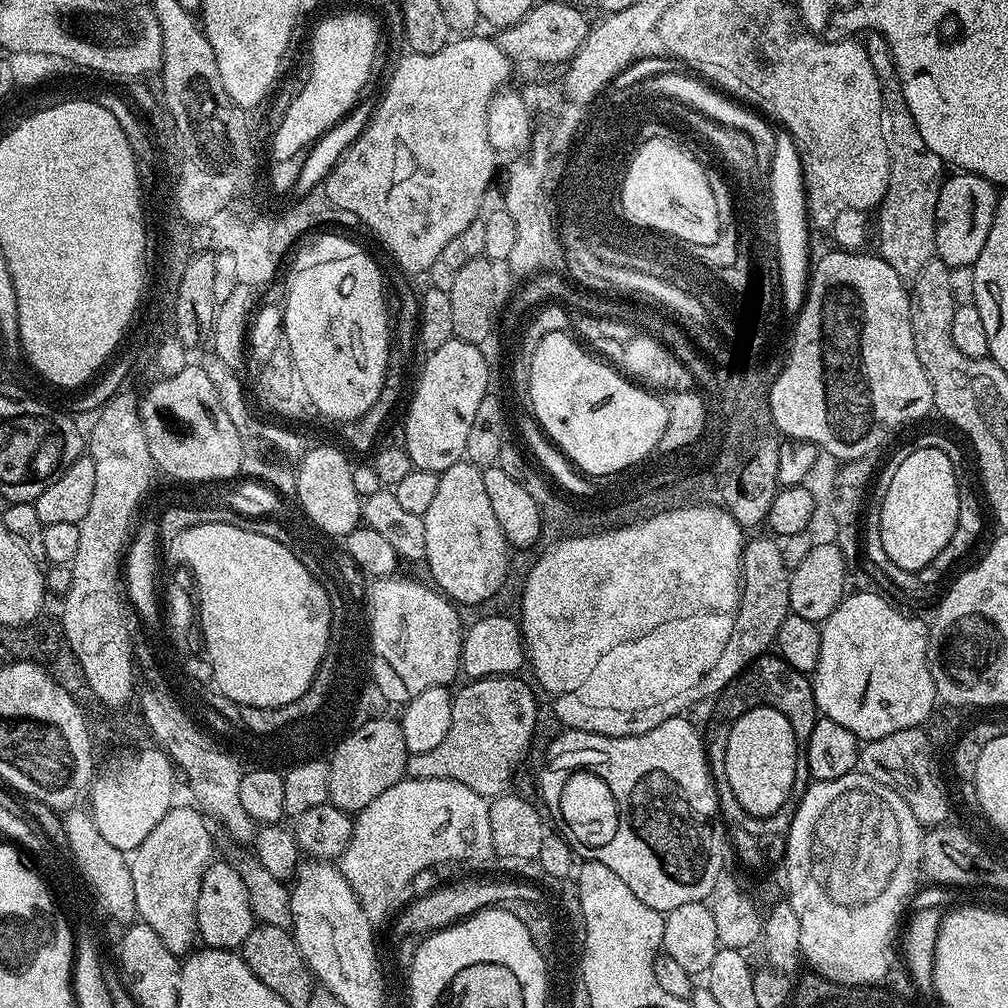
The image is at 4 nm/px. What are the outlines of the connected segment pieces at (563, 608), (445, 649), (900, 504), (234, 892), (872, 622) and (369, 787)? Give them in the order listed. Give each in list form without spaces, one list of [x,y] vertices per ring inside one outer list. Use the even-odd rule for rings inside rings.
[[[694,506],[694,510],[673,512],[672,515],[660,516],[649,524],[639,527],[627,527],[622,532],[614,532],[612,535],[595,537],[588,540],[571,540],[571,543],[563,543],[556,547],[543,560],[536,560],[527,569],[524,577],[524,597],[520,599],[520,611],[518,623],[523,633],[523,645],[526,649],[526,660],[532,663],[532,672],[536,675],[535,683],[541,684],[541,689],[549,693],[551,688],[576,688],[580,680],[584,680],[584,672],[596,664],[596,656],[612,644],[612,640],[624,640],[624,636],[632,636],[632,632],[640,632],[640,628],[652,628],[656,620],[664,620],[668,612],[676,612],[676,608],[728,608],[737,598],[737,577],[740,573],[740,559],[744,557],[746,543],[745,529],[732,517],[726,508],[712,509],[710,506]]]
[[[393,574],[390,576],[381,576],[373,579],[371,583],[367,585],[369,590],[369,617],[373,619],[373,632],[372,636],[372,665],[377,668],[376,675],[379,676],[380,687],[384,692],[388,693],[388,696],[393,698],[394,706],[404,706],[409,700],[418,697],[424,690],[429,689],[432,686],[444,686],[451,685],[451,680],[456,675],[460,676],[461,669],[461,656],[463,654],[463,644],[465,633],[462,631],[462,625],[460,622],[460,614],[457,605],[453,601],[449,600],[447,596],[441,594],[435,587],[429,586],[427,583],[419,584],[416,580],[407,580],[406,577],[400,576],[401,574]]]
[[[915,449],[912,460],[905,461],[904,468],[895,471],[885,498],[882,499],[881,510],[882,545],[894,566],[902,566],[902,570],[918,573],[924,566],[934,562],[934,558],[950,542],[954,528],[958,526],[960,483],[958,471],[951,466],[949,459],[945,459],[942,450]]]
[[[224,858],[213,859],[208,865],[202,878],[202,886],[194,897],[194,911],[199,939],[204,940],[203,943],[209,948],[239,949],[254,927],[250,894],[246,894],[246,882],[242,882],[238,870],[234,870],[234,866],[230,866]]]
[[[859,590],[845,595],[840,604],[822,621],[818,666],[811,677],[819,715],[846,726],[861,742],[886,738],[898,730],[921,727],[938,704],[934,678],[928,665],[928,629],[916,616],[899,612],[890,601],[876,592]]]
[[[377,718],[368,720],[364,725],[353,728],[351,732],[341,736],[331,749],[332,756],[328,760],[330,770],[330,786],[328,787],[328,803],[338,806],[338,810],[355,814],[361,812],[378,794],[390,790],[399,780],[405,779],[408,767],[409,752],[403,737],[401,721]]]

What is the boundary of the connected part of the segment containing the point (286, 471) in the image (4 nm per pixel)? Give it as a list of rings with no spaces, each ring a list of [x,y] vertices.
[[[208,354],[208,357],[202,360],[202,366],[210,382],[214,382],[214,390],[218,390],[222,410],[226,410],[230,422],[234,422],[234,430],[238,430],[238,442],[242,442],[240,472],[248,478],[262,476],[265,481],[272,480],[273,484],[279,484],[280,487],[288,490],[292,485],[291,468],[296,458],[301,457],[301,451],[306,447],[306,440],[288,428],[279,428],[276,424],[267,424],[266,421],[259,420],[248,409],[248,400],[244,397],[244,384],[240,381],[241,373],[235,368],[226,366],[222,358],[218,358],[215,354]]]

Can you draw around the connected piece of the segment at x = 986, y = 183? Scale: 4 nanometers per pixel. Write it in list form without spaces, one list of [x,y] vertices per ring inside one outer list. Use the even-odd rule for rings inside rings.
[[[972,172],[952,175],[945,179],[938,194],[934,230],[936,256],[942,262],[946,262],[950,269],[971,268],[978,254],[982,254],[982,246],[986,246],[986,238],[990,234],[990,226],[996,213],[998,188],[986,178],[976,176]]]

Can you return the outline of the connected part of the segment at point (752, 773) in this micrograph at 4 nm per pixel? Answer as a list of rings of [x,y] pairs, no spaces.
[[[751,708],[732,722],[726,743],[726,773],[730,787],[749,817],[770,817],[786,802],[794,786],[794,758],[798,743],[786,718],[773,708]]]

